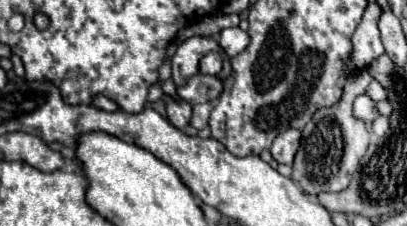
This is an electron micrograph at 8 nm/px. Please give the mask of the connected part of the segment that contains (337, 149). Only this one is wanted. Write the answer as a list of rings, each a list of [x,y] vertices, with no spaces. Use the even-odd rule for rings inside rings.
[[[366,69],[354,73],[348,77],[344,95],[334,107],[318,109],[310,123],[302,129],[302,143],[294,159],[294,173],[292,179],[310,195],[318,195],[322,191],[342,191],[348,187],[352,173],[358,169],[360,159],[364,157],[368,149],[368,127],[362,123],[362,119],[354,119],[352,113],[352,101],[362,95],[368,87],[372,77]]]

